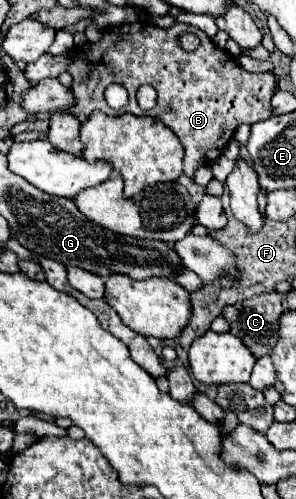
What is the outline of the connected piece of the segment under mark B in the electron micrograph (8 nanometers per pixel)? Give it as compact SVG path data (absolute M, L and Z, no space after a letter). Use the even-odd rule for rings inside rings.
M137 22L137 24L107 28L99 42L85 44L85 50L75 48L73 64L69 66L69 74L73 76L73 94L77 98L77 106L73 108L75 116L81 116L81 114L89 116L93 110L103 110L105 114L111 114L111 116L131 112L135 116L153 116L153 118L161 120L165 126L169 126L177 134L177 138L181 140L183 148L185 148L185 160L183 162L185 162L185 174L187 176L193 176L197 166L213 162L215 158L219 158L221 150L233 138L239 124L255 124L255 122L261 122L261 120L265 120L273 114L273 110L271 110L273 72L255 74L255 72L243 70L237 64L237 60L229 52L217 48L205 32L201 32L199 28L193 28L193 26L179 24L179 22L173 24L171 28L159 28L151 22ZM183 32L193 32L193 34L199 36L201 44L197 46L195 52L187 52L187 50L181 48L179 36ZM111 82L125 86L127 92L129 92L129 102L121 110L113 110L105 102L103 92ZM141 84L151 84L157 90L157 104L151 110L141 110L137 100L135 100L135 92Z

